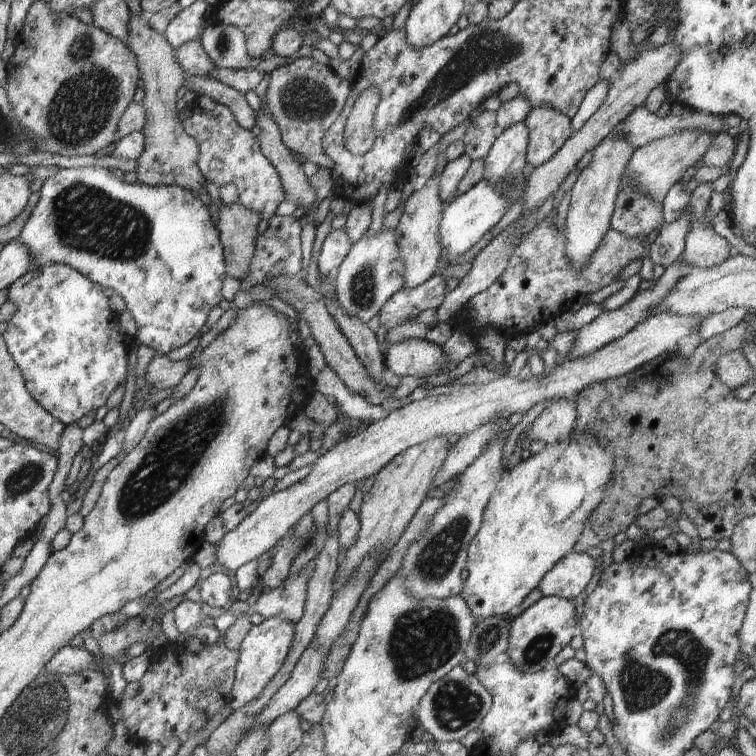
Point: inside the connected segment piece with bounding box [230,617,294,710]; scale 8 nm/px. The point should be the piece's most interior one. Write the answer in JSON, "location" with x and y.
{"location":[262,652]}

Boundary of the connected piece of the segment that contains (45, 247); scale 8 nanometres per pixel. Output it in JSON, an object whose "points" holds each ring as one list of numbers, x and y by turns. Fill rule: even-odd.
{"points":[[82,167,60,169,56,176,50,177,43,182,40,189,40,199,38,204,32,210,30,218,24,224,24,230,20,238,20,244,28,246,30,256,34,260,34,264,38,267,44,267,51,263,60,263,68,265,79,270,80,274,88,276,92,282,100,286,112,288,116,294,122,296,126,302,127,311,134,318,137,326,135,336,140,340,141,344,155,350,160,355,166,355,180,346,188,344,192,338,200,334,200,330,208,320,208,313,221,299,222,282,227,276,225,274,225,258,223,248,219,240,219,232,214,222,210,218,210,212,207,204,194,193,186,188,174,185,148,186,138,183,124,182,115,176,110,169,104,167]]}

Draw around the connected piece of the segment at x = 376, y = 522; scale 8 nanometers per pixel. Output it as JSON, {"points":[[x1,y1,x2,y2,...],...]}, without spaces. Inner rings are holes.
{"points":[[438,436,430,438,426,442,410,446,404,452,397,454,378,474,375,474,375,482,370,491,363,494,361,511,358,515,360,532,356,543,346,551,346,562,338,569,336,579,333,580,335,590,344,586,356,572,356,566,372,552,376,546,380,546,380,556,398,542,404,530,408,528,409,522,420,508,422,502,430,496,432,480,447,457,449,451,448,437]]}

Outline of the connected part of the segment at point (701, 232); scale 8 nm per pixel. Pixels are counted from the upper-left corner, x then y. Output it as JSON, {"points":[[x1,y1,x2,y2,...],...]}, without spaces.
{"points":[[702,220,690,222,690,230,685,238,685,251,680,256,684,266,712,268,722,264,733,254,730,244,711,226,706,228]]}

